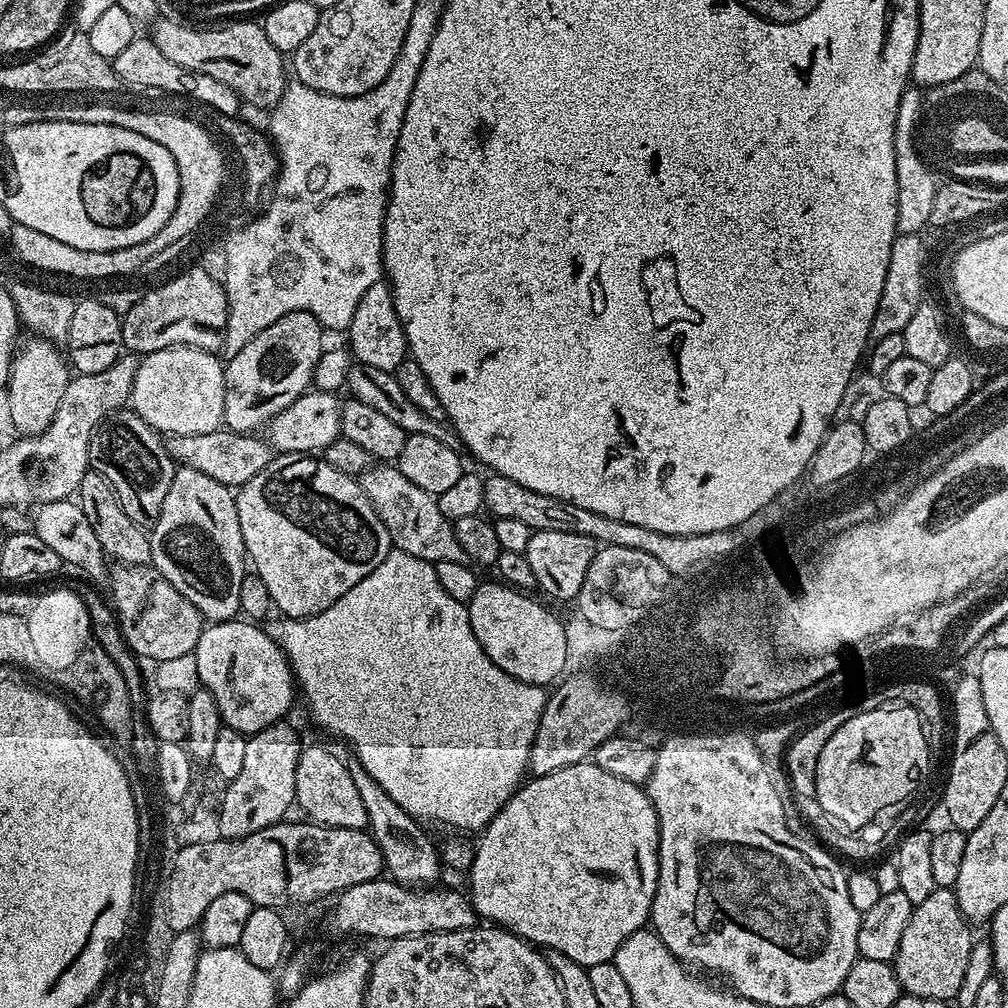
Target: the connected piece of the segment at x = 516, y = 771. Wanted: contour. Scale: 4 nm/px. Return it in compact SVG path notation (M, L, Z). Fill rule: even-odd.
M395 550L388 552L378 567L358 582L358 586L346 590L346 594L334 602L334 607L342 630L342 652L352 652L352 656L298 656L296 660L352 660L352 684L298 684L299 691L308 699L313 718L330 735L349 740L351 751L360 759L362 766L366 766L370 778L374 778L374 782L378 782L378 786L382 786L382 790L386 790L386 794L390 794L390 798L394 798L394 802L398 802L398 806L402 806L402 810L409 812L417 821L433 820L436 824L449 824L452 830L464 834L476 834L487 828L498 810L502 810L502 806L506 806L508 799L516 793L528 772L532 743L544 713L545 689L538 684L514 679L489 658L474 638L474 630L468 629L466 605L450 598L438 582L435 567L422 558L414 558L414 554Z

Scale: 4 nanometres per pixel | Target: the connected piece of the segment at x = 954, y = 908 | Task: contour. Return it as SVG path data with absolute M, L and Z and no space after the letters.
M936 887L926 902L913 907L902 942L898 944L894 967L901 989L918 998L955 1001L958 990L962 990L962 978L966 978L966 962L970 962L972 931L973 925L960 913L955 891Z

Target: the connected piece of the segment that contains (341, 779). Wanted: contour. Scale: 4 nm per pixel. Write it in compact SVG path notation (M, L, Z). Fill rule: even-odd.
M305 747L301 751L296 771L296 804L313 824L325 824L327 828L368 827L366 805L354 786L354 778L350 778L350 770L346 770L344 760L320 748Z

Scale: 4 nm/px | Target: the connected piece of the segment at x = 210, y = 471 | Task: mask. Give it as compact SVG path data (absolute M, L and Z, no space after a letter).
M226 428L211 431L210 434L168 436L165 448L179 465L199 470L231 488L239 488L248 482L276 457L274 447L265 439Z

